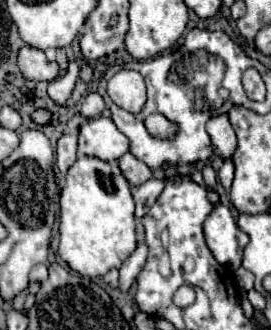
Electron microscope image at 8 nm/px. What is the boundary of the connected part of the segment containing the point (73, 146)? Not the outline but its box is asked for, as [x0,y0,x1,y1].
[57,132,77,172]

